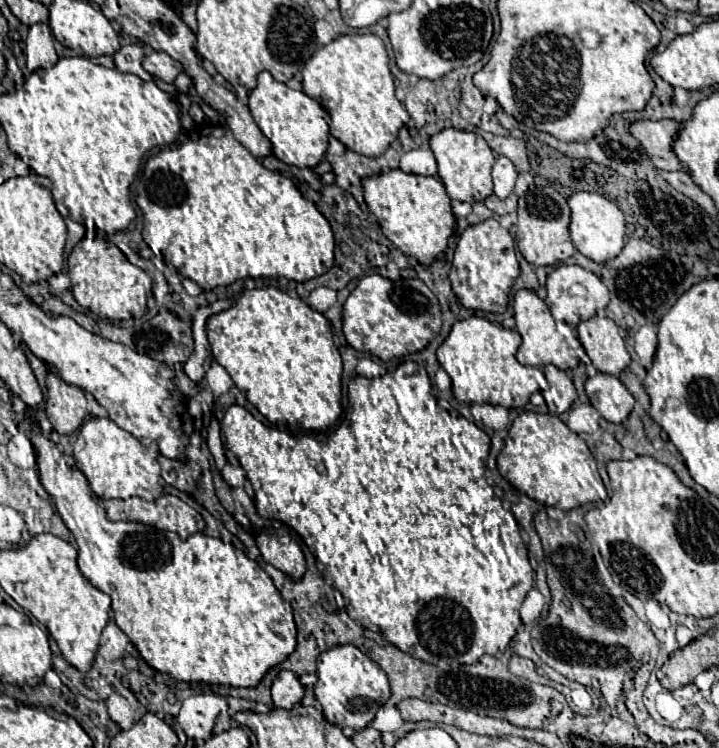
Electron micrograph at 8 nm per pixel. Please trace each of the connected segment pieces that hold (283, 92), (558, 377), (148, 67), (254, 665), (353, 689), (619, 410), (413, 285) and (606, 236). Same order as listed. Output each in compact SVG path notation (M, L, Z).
M269 71L259 73L257 87L249 91L249 109L263 131L263 135L273 145L273 155L299 169L315 167L327 153L327 139L329 139L329 115L327 111L303 91L289 89L285 83L279 83L271 77Z
M555 365L543 367L529 367L533 371L533 379L539 385L539 391L543 395L548 410L552 414L562 414L571 407L571 403L577 399L573 381Z
M153 51L145 57L143 61L143 69L159 79L163 79L165 83L173 83L175 77L183 71L183 65L175 59L171 59L167 53L163 51Z
M27 415L23 427L37 449L41 483L79 545L77 563L81 573L111 597L115 623L153 669L189 683L205 681L231 687L257 687L271 667L283 663L295 651L297 629L293 615L287 611L269 575L241 549L203 533L181 541L171 531L157 531L137 521L111 521L99 499L91 493L85 475L67 465L65 455L41 435L33 417Z
M339 645L323 651L317 659L317 677L319 681L315 685L315 699L321 703L325 719L337 727L365 729L373 721L377 709L391 695L387 675L355 645Z
M597 373L595 377L587 379L585 391L591 405L609 423L623 423L629 417L635 403L631 393L619 381L619 377L607 373Z
M381 275L363 277L343 305L343 333L357 351L367 351L381 361L417 353L439 333L441 311L437 297L421 279L391 281Z
M575 193L569 197L571 241L579 253L595 263L607 263L625 247L625 217L621 209L597 193Z

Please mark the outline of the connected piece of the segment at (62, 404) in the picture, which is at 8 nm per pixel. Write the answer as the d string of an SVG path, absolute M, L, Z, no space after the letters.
M55 373L47 375L45 415L59 435L71 435L87 417L87 399L79 387L63 383Z

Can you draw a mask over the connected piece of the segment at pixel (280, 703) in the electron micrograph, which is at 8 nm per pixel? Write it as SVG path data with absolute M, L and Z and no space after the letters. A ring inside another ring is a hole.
M281 671L271 685L271 699L277 709L291 709L303 699L303 685L291 671Z

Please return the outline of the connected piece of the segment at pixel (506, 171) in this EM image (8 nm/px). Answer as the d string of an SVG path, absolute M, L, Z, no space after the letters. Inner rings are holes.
M497 157L493 165L493 183L495 183L495 195L499 199L507 199L515 187L517 179L517 169L507 157Z

